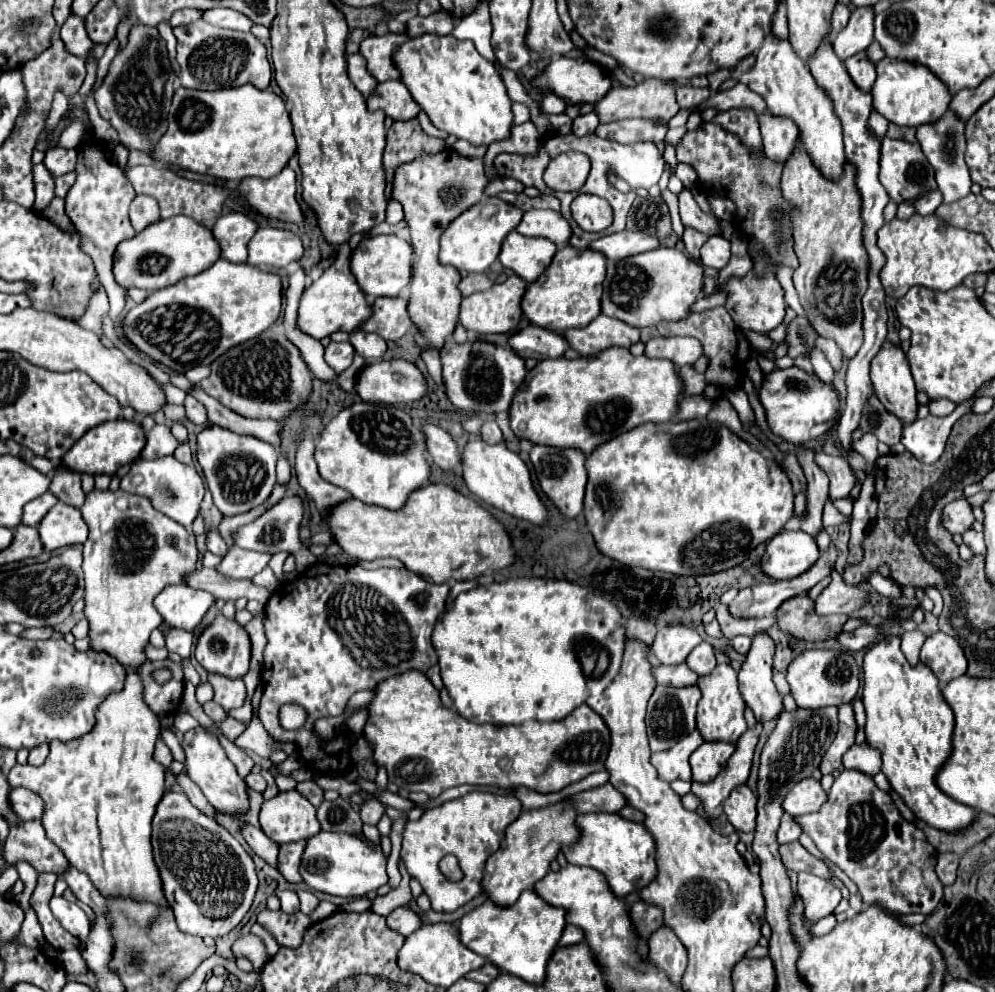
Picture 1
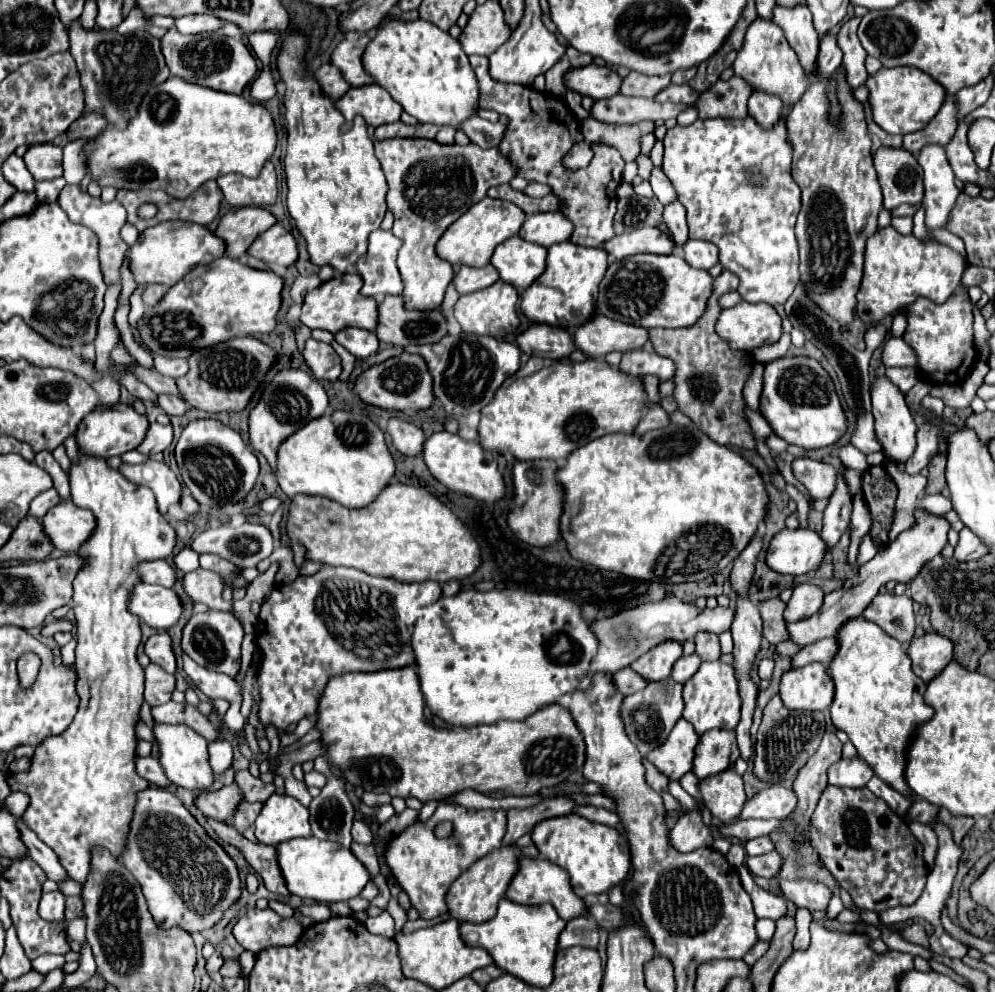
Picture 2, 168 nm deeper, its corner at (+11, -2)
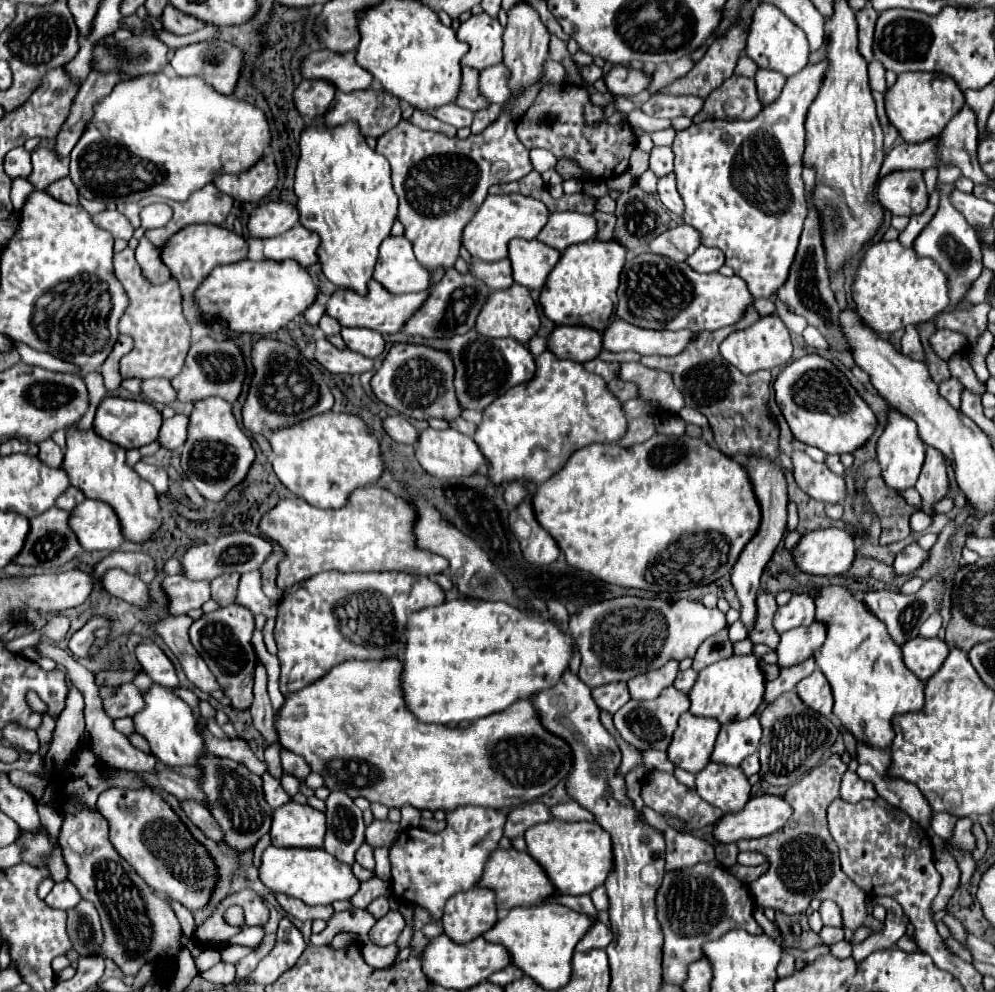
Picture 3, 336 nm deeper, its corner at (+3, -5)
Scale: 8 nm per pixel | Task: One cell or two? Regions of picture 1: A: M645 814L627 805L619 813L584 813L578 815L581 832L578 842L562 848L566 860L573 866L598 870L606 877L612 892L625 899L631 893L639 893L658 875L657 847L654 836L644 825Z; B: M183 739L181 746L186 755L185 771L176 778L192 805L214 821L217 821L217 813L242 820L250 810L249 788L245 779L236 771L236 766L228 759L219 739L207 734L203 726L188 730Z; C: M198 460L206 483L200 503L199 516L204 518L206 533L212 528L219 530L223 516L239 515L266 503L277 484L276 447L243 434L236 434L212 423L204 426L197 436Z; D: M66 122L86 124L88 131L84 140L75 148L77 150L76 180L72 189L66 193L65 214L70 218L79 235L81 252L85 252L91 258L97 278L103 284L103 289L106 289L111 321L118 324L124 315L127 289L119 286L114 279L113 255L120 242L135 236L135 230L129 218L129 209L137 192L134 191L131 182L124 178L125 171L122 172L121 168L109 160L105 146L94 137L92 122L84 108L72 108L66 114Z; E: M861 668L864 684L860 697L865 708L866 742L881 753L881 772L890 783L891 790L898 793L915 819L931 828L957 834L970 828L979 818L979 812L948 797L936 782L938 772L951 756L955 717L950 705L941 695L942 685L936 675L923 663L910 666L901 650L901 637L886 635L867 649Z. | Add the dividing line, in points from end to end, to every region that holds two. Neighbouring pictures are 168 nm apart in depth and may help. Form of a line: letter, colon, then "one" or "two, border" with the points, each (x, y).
A: two, border (619, 812), (631, 821), (642, 823)
B: two, border (185, 770), (186, 774), (197, 785), (203, 796), (217, 812)
C: two, border (206, 485), (211, 493), (214, 505), (223, 515)
D: one
E: one

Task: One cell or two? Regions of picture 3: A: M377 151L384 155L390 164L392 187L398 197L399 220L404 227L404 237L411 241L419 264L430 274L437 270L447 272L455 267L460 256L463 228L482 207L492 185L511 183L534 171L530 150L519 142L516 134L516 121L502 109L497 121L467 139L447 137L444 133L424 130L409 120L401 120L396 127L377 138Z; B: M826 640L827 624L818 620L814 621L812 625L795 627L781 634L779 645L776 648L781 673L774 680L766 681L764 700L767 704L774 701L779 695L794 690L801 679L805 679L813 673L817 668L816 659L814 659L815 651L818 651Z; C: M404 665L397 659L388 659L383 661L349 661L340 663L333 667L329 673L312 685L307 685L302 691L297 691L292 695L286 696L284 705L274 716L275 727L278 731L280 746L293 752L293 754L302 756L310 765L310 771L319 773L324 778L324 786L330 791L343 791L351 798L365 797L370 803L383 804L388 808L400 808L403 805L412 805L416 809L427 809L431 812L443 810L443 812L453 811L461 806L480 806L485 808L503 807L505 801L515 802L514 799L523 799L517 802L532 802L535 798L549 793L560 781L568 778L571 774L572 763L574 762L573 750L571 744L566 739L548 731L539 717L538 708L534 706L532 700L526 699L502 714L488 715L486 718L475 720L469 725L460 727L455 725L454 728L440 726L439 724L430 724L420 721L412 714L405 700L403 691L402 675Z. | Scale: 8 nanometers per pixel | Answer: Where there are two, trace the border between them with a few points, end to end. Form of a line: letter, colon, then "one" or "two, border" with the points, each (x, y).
A: one
B: two, border (813, 656), (809, 656), (796, 664), (781, 668)
C: one

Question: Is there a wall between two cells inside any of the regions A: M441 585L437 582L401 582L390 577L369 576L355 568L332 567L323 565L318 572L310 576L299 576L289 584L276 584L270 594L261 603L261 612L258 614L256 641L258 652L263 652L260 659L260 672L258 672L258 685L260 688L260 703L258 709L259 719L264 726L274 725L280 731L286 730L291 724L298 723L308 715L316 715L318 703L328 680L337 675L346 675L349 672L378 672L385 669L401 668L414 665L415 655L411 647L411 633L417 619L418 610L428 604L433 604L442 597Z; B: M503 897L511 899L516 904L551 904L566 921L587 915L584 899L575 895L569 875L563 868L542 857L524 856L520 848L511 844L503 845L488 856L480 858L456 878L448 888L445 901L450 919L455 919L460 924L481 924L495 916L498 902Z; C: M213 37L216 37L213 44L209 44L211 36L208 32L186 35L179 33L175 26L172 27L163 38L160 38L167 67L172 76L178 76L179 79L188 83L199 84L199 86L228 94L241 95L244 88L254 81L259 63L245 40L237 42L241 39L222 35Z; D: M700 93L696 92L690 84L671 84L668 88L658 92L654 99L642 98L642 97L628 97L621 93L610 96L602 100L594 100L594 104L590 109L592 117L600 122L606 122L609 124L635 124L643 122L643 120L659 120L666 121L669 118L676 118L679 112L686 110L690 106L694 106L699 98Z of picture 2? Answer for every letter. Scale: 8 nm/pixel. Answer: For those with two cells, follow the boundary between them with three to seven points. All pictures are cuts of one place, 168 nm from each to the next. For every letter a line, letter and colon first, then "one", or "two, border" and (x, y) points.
A: one
B: two, border (522, 855), (516, 861), (516, 870), (503, 892), (504, 896)
C: one
D: two, border (653, 99), (658, 102), (671, 101), (673, 103), (683, 103), (687, 107)

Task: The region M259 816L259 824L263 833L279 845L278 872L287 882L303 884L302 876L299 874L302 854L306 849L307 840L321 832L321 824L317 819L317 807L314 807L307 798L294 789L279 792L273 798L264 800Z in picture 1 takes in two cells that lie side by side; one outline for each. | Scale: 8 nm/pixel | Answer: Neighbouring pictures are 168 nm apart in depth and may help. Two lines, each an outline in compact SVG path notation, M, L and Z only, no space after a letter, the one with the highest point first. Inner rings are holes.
M296 789L264 800L259 816L263 833L278 845L307 841L321 832L317 807Z
M306 840L292 842L288 844L279 844L278 854L278 872L287 882L293 884L303 884L302 876L299 874L302 854L306 849Z

